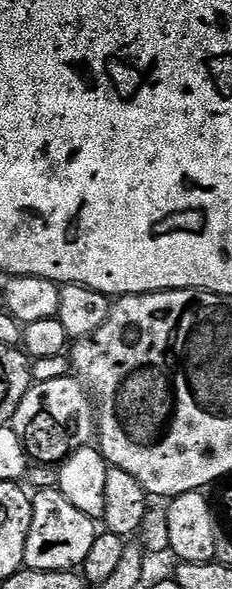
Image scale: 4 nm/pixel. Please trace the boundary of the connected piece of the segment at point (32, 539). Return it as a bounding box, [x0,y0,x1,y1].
[24,489,98,571]

